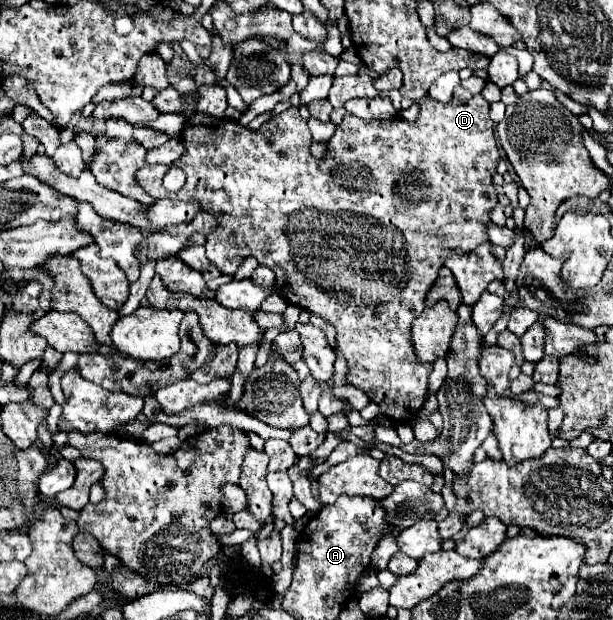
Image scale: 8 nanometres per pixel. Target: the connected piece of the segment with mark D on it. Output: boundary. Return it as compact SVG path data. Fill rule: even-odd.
M459 87L459 89L455 89L455 95L447 105L443 105L431 97L423 97L421 115L415 123L407 123L405 119L365 121L365 119L359 119L351 113L345 113L341 124L336 127L335 134L328 142L329 153L319 161L309 153L309 129L307 129L307 123L301 119L297 107L289 107L285 113L273 115L257 131L251 131L249 127L245 127L237 121L227 121L227 119L217 119L217 117L205 115L205 113L197 113L197 117L187 117L185 127L181 131L181 141L185 145L185 153L175 161L175 165L187 173L187 183L179 193L169 193L161 185L161 179L167 171L165 165L145 165L143 169L139 169L135 173L135 181L155 199L161 199L161 197L179 199L179 201L193 199L201 205L203 211L209 211L211 215L215 215L217 227L213 233L207 235L207 259L215 267L219 267L223 273L233 275L237 271L237 267L243 263L245 253L255 255L261 265L269 267L275 273L275 277L277 277L275 289L281 297L285 297L291 305L303 307L303 309L323 317L331 325L335 325L339 351L345 355L347 365L349 365L349 377L347 377L349 383L353 387L365 391L369 395L369 399L373 403L377 403L381 407L381 413L387 415L389 419L413 423L419 417L419 411L423 409L423 403L427 399L427 377L429 377L433 365L417 361L415 351L411 349L411 339L409 339L411 321L415 317L419 317L419 313L423 311L425 293L427 293L427 289L431 289L431 281L435 281L435 275L443 267L449 253L451 251L471 253L473 249L477 249L481 243L487 241L489 209L493 209L497 205L497 193L491 183L491 175L497 171L497 161L501 155L497 149L497 139L495 139L495 123L489 119L489 103L483 99L483 95L473 95L471 91ZM303 209L319 209L319 211L311 211L311 221L307 221L307 213L303 213ZM323 213L329 213L329 215L347 213L347 215L361 215L361 217L323 217ZM363 217L371 217L375 221L375 225L367 225L367 221L363 221Z

